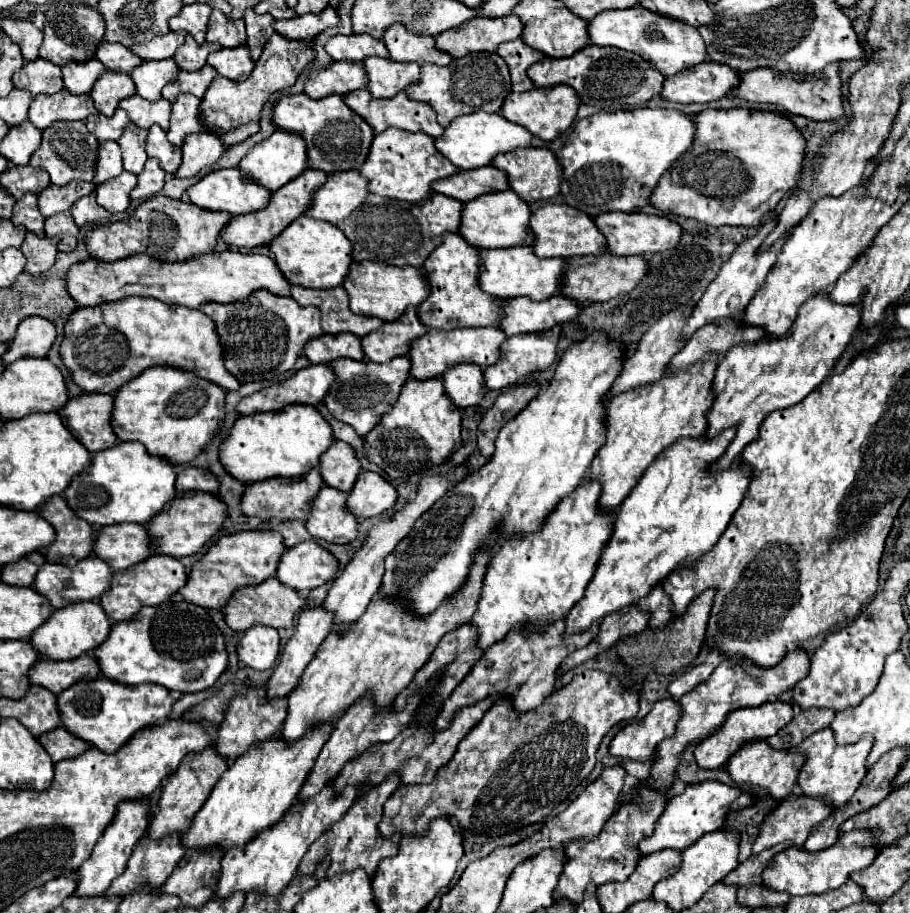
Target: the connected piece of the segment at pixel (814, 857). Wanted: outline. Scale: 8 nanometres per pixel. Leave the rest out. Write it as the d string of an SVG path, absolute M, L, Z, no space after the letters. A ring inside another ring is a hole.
M855 831L855 835L843 835L839 843L817 851L817 853L807 853L797 847L783 849L777 853L769 865L763 871L763 887L773 889L773 891L785 891L791 897L801 897L801 895L823 895L825 891L841 887L853 871L861 871L869 867L875 859L879 849L875 843L871 843L871 835L863 835L863 831Z

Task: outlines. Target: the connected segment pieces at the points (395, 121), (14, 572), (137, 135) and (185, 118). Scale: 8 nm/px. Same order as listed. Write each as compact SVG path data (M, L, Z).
M367 89L363 91L351 91L351 95L345 97L345 103L357 113L361 115L371 127L375 133L383 133L385 129L389 127L397 127L397 129L407 129L407 131L423 131L431 137L439 137L443 135L443 127L437 123L437 115L435 111L427 105L427 103L421 103L421 101L413 101L407 97L407 93L399 93L391 99L375 99L371 97L371 93Z
M35 551L19 559L19 563L13 563L1 569L1 581L7 585L17 585L17 587L33 587L35 575L41 569L41 565L45 565L45 555Z
M131 125L123 133L123 139L117 141L121 145L121 151L123 151L123 167L125 167L125 171L135 173L135 175L139 175L143 171L143 165L147 161L145 139L147 139L147 131Z
M179 95L179 99L173 103L173 113L171 113L171 127L167 131L167 139L173 145L183 145L183 139L189 133L197 131L207 131L203 121L201 121L201 111L199 111L199 99L195 95Z

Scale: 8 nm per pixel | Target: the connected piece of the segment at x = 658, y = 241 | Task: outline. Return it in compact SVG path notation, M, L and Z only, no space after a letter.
M603 213L595 217L597 227L607 239L609 251L613 255L645 255L645 253L659 253L675 247L681 239L681 227L679 223L667 219L667 217L657 217L657 215L645 215L645 213Z

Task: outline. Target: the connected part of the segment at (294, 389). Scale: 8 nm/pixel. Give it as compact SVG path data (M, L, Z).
M309 365L299 369L291 379L245 397L237 405L237 411L241 415L253 415L261 411L279 411L291 403L319 405L333 383L335 373L329 365Z

